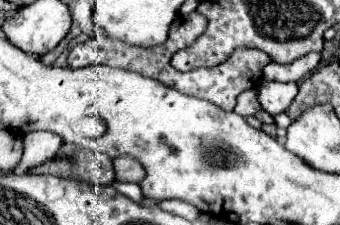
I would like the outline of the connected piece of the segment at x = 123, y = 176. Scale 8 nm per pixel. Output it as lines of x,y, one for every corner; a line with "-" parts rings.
116,158
114,170
116,170
118,182
140,182
144,178
144,168
140,168
140,164
136,164
136,160

